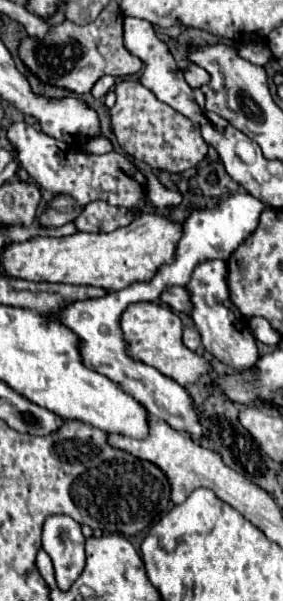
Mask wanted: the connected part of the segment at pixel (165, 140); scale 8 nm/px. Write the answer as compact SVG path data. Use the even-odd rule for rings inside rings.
M125 79L115 85L117 101L109 109L111 129L125 155L147 163L153 169L165 169L169 173L181 173L195 167L207 155L207 143L201 131L185 115L177 113L167 103L159 101L139 81Z

